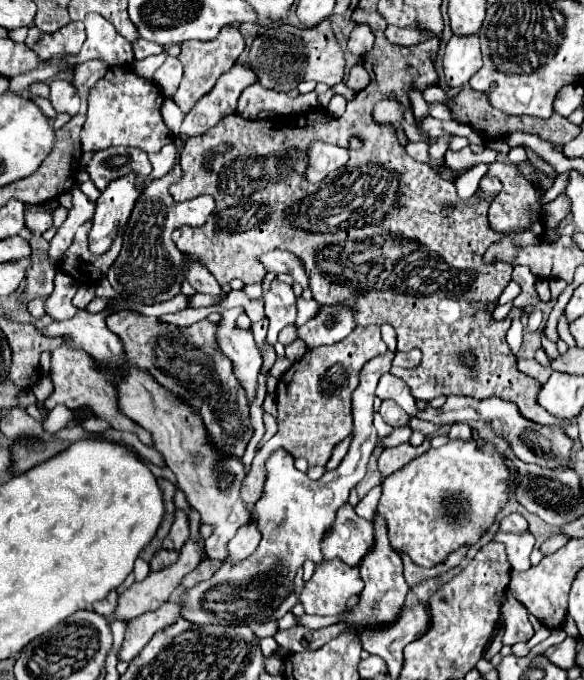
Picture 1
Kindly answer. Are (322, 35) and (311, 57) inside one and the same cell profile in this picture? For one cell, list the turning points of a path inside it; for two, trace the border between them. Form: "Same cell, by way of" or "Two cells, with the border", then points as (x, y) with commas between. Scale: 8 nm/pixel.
Same cell, by way of (311, 50)

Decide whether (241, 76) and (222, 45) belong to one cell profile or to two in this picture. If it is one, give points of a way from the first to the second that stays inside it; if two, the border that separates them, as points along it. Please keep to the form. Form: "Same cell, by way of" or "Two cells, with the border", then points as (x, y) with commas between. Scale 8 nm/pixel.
Two cells, with the border (185, 114), (188, 114), (194, 108), (194, 105), (214, 88), (218, 79), (237, 63)

